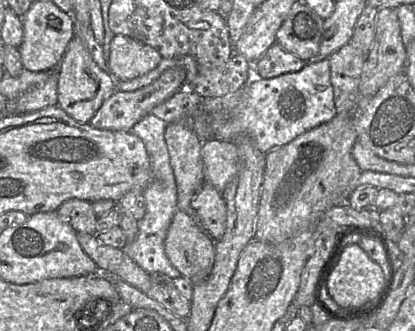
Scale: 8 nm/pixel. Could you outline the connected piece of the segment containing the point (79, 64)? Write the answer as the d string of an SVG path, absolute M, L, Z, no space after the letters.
M77 37L71 39L58 65L57 105L74 120L89 123L103 101L115 91L115 79L101 70Z

